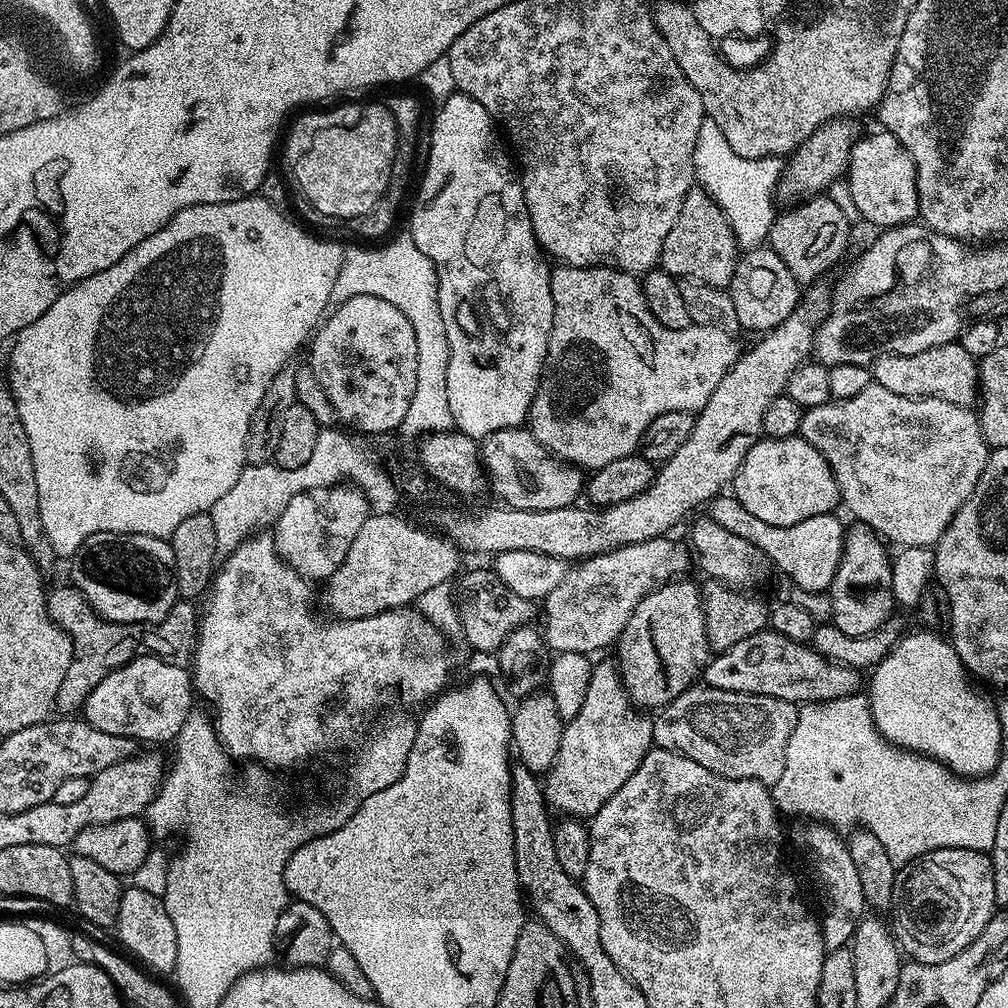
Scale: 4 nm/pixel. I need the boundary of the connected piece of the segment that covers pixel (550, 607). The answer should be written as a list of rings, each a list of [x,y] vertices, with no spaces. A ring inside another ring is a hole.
[[[672,538],[647,540],[637,544],[627,544],[615,548],[613,552],[604,552],[600,556],[589,556],[579,561],[575,566],[565,571],[562,582],[550,590],[550,594],[542,601],[542,637],[545,645],[553,653],[557,652],[586,652],[595,654],[599,648],[611,649],[619,640],[626,622],[630,622],[630,614],[634,614],[634,606],[646,598],[660,585],[668,583],[685,575],[690,564],[690,552],[687,547],[675,544]]]

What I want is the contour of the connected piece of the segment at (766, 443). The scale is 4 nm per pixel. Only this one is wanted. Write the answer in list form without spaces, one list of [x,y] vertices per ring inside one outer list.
[[[799,434],[786,439],[763,437],[755,443],[742,460],[732,494],[754,518],[774,526],[790,526],[818,514],[830,514],[840,504],[840,491],[829,463]]]

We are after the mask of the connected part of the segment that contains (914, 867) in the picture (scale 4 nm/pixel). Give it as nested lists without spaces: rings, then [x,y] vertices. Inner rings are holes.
[[[939,848],[914,858],[909,864],[897,867],[890,927],[905,957],[918,964],[937,964],[946,962],[946,958],[954,958],[958,950],[966,950],[966,946],[970,946],[970,942],[974,942],[974,938],[982,934],[982,929],[986,922],[990,922],[997,907],[991,855],[965,848]]]

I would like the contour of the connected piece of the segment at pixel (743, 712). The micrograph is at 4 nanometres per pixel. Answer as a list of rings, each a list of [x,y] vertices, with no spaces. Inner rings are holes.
[[[693,686],[655,713],[652,742],[657,748],[680,752],[686,758],[698,762],[698,766],[706,766],[706,770],[719,776],[735,780],[756,780],[771,786],[778,782],[778,778],[782,778],[782,770],[786,766],[786,742],[790,742],[790,734],[794,734],[797,711],[797,705],[780,698]]]

